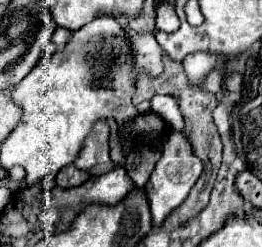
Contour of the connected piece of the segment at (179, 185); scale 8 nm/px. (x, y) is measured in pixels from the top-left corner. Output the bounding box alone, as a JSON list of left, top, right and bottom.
[147,130,203,224]

